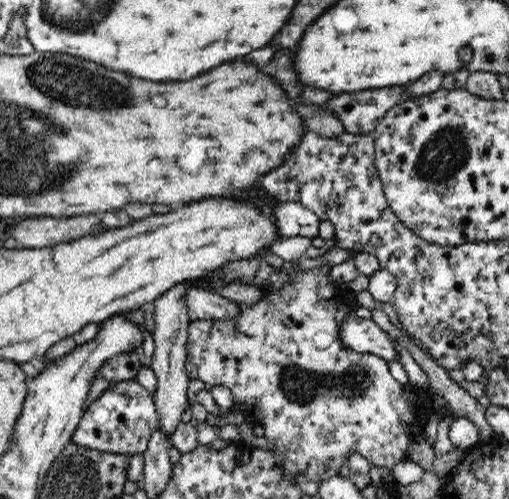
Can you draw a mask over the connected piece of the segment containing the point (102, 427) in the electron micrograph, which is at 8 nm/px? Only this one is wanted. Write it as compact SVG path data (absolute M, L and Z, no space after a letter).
M130 379L107 385L106 390L101 390L96 400L91 401L88 409L82 414L78 428L72 434L72 441L77 445L88 449L96 449L105 453L116 453L125 455L143 454L150 442L150 437L159 426L157 410L153 401L153 394L146 390L137 380Z

